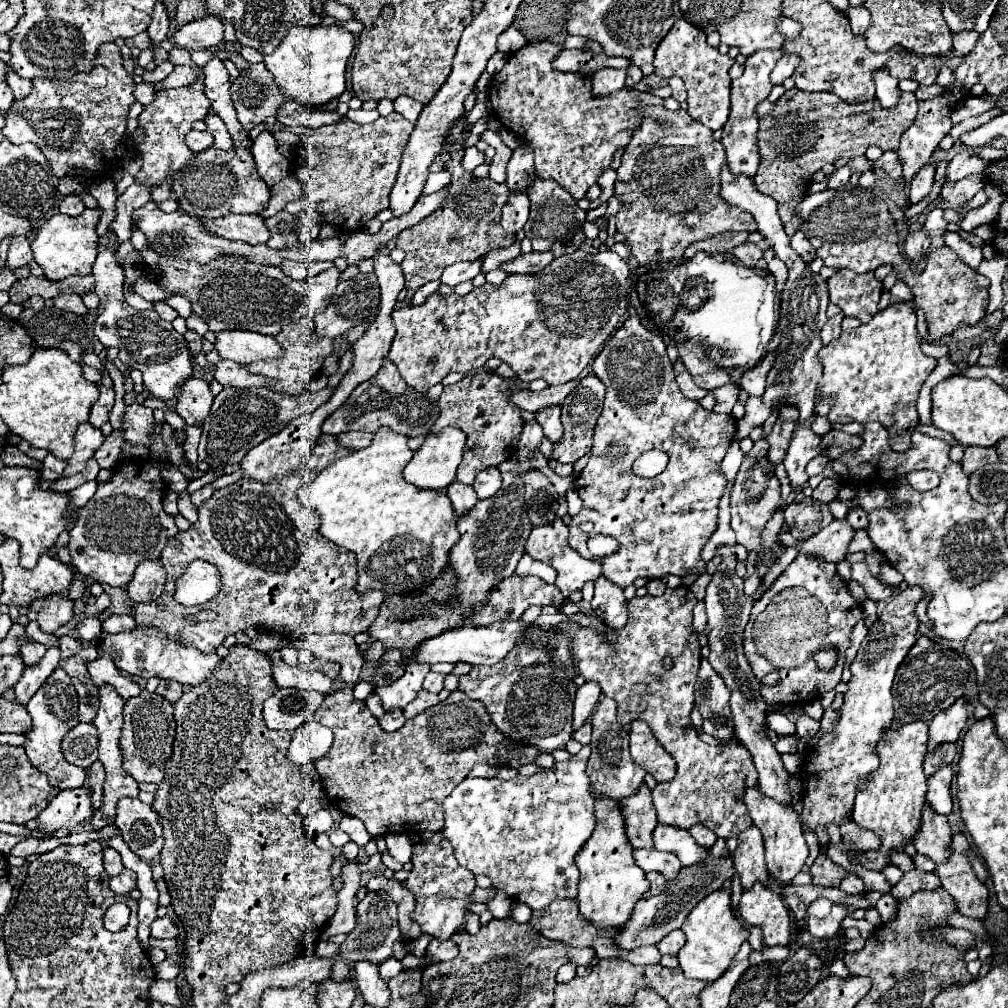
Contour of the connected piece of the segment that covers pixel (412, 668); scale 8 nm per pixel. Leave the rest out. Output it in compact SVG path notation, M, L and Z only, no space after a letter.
M410 662L406 666L406 672L402 678L398 678L390 686L376 686L374 692L380 698L384 710L394 710L394 708L404 708L408 702L416 698L416 694L422 690L422 682L426 674L430 672L430 664L418 664Z

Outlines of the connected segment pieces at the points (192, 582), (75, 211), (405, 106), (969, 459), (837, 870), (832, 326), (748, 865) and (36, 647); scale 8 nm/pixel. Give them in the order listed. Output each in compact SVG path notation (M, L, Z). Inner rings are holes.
M194 560L176 580L176 602L184 606L200 606L220 592L220 572L206 560Z
M66 196L66 198L60 202L60 214L80 216L84 210L86 210L86 206L84 206L84 202L82 202L78 196Z
M398 96L396 100L394 100L394 110L396 112L400 112L408 122L416 122L418 120L418 116L420 116L420 112L422 112L422 104L418 102L418 100L414 100L414 98L408 98L408 96Z
M970 446L970 448L966 448L966 452L964 452L962 468L964 468L966 474L972 474L972 472L976 472L978 468L982 468L984 464L990 464L990 462L998 462L998 454L996 454L996 448L994 448L994 446L990 446L990 448Z
M820 848L820 854L816 858L816 862L812 864L810 868L810 874L812 874L812 882L814 884L820 884L820 886L832 886L832 888L838 888L842 878L848 876L850 872L842 866L838 866L836 862L832 862L826 854L826 848Z
M840 312L838 316L830 318L830 320L824 324L824 328L822 328L822 344L824 344L824 346L830 344L832 340L836 340L836 338L840 336L840 322L842 322L842 318L844 318L844 314Z
M752 824L752 828L746 828L738 834L738 848L732 854L734 868L740 874L742 888L748 890L754 886L754 882L768 882L768 868L764 860L764 846L762 846L762 834Z
M24 644L20 648L20 654L22 654L26 666L34 666L36 662L42 660L42 656L46 654L46 648L42 644Z

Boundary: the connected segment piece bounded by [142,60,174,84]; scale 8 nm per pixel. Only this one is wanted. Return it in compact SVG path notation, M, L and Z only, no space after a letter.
M166 60L166 62L162 62L162 64L158 64L152 72L144 72L142 74L142 78L144 78L144 82L148 82L148 84L154 84L154 82L160 82L164 76L168 76L170 72L172 72L172 68L174 68L174 64L170 62L170 60Z

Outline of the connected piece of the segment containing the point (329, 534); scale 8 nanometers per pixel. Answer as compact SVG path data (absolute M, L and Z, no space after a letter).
M380 428L374 434L370 446L334 460L316 476L314 482L298 490L298 498L308 506L312 514L320 518L318 532L336 546L344 546L346 550L352 550L356 554L358 592L376 588L386 594L404 594L424 588L434 578L438 578L442 568L448 564L450 548L460 538L460 534L456 532L456 516L448 496L444 492L420 490L402 478L404 464L408 464L412 458L412 450L406 442L408 438L404 434L396 434L390 428Z

